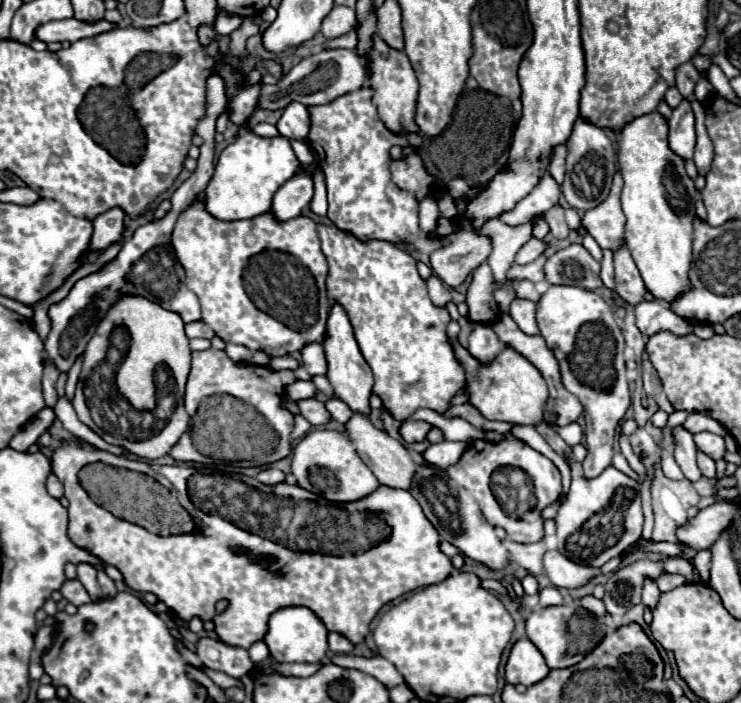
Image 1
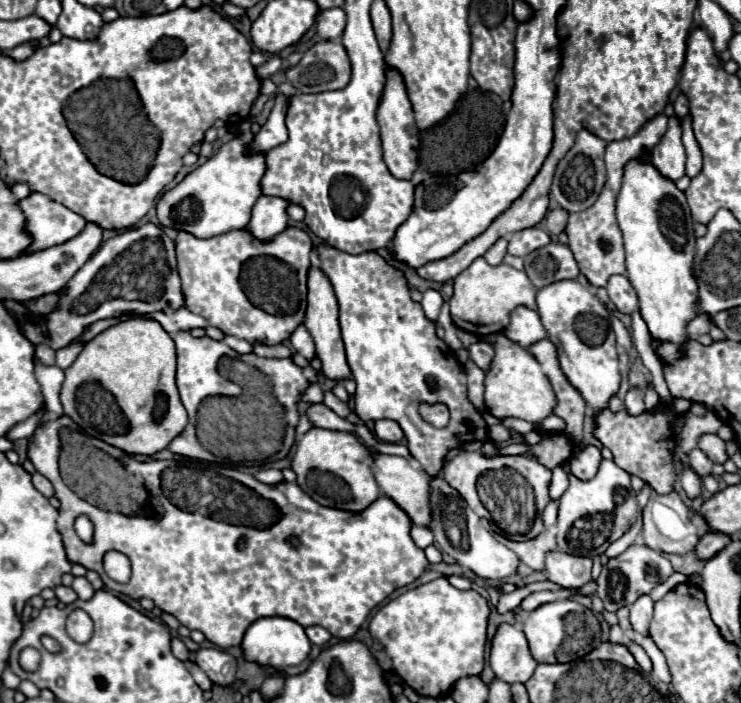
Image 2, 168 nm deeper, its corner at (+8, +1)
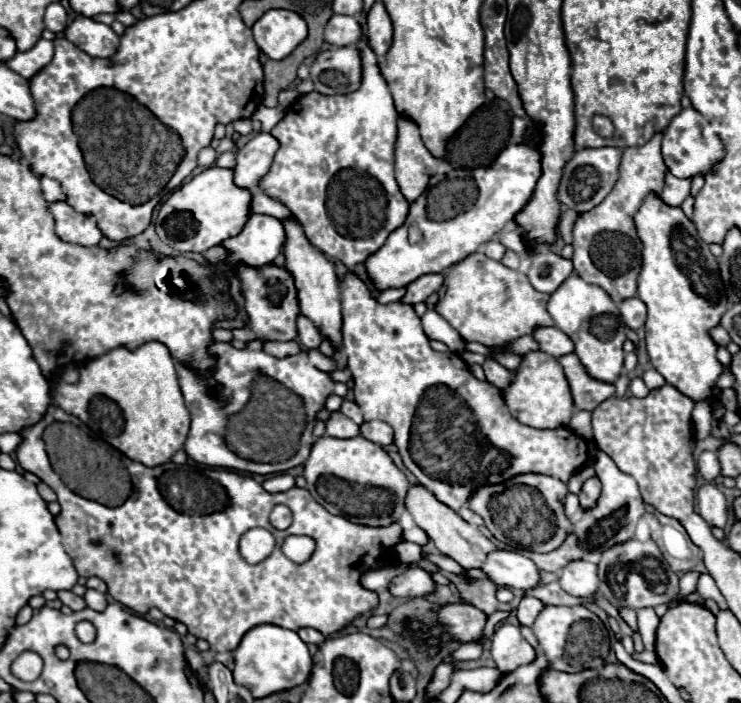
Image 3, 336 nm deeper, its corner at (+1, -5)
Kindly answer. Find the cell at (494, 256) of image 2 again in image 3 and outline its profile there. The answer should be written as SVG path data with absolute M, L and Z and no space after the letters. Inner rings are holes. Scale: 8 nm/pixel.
M495 238L495 240L487 242L487 244L483 244L481 252L483 252L485 256L493 258L493 260L501 260L501 258L503 258L503 254L505 254L505 246Z

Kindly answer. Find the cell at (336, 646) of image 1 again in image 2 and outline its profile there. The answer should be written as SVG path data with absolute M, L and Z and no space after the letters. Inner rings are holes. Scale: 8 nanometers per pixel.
M308 626L304 632L306 632L308 640L312 644L318 644L318 646L326 646L328 640L330 640L330 632L326 628L322 628L322 626Z

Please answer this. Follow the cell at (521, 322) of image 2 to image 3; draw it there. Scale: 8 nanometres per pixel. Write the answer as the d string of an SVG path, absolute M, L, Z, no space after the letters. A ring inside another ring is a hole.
M539 326L539 328L535 328L533 338L539 344L539 350L553 356L553 358L559 358L563 354L573 352L573 342L567 338L567 334L563 334L555 326Z

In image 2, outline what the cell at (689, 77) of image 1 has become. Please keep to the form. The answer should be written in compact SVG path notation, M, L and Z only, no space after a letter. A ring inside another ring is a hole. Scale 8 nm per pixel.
M680 94L678 98L676 98L676 102L674 102L674 116L678 118L678 120L682 120L682 118L686 118L688 116L688 98L684 96L684 94Z

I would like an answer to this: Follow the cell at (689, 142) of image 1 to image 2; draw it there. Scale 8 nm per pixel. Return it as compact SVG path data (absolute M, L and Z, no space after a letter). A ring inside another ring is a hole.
M670 118L668 122L668 132L660 140L660 144L652 150L652 164L666 176L668 180L676 182L684 176L684 164L686 164L686 154L682 146L682 128L678 118Z

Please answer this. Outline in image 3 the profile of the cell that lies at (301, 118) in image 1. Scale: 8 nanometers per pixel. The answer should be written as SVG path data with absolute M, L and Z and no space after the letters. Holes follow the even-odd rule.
M255 134L239 152L235 166L235 184L253 188L261 176L269 172L271 160L279 150L279 140L271 134Z

